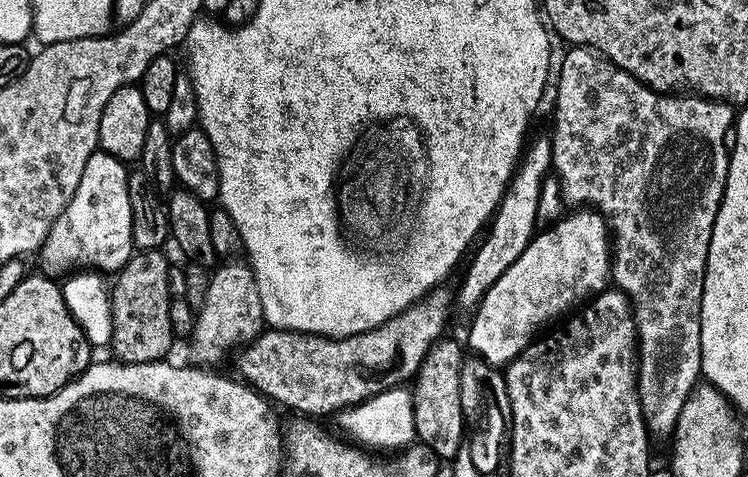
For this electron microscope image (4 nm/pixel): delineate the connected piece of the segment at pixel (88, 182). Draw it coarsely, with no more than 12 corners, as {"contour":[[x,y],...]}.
{"contour":[[96,151],[40,249],[47,271],[132,260],[125,161]]}

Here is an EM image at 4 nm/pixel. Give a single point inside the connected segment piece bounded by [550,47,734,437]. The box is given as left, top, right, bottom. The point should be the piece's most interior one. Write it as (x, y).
(655, 166)

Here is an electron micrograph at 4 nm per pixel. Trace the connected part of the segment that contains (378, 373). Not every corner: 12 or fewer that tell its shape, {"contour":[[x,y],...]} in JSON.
{"contour":[[448,286],[345,340],[265,332],[239,379],[304,418],[415,381]]}

